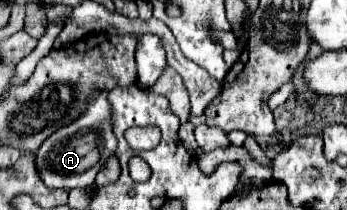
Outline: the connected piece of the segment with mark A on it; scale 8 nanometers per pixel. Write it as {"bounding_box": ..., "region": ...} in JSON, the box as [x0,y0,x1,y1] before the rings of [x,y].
{"bounding_box":[36,92,116,190],"region":[[[98,92],[94,102],[88,104],[88,110],[82,114],[82,118],[60,128],[36,152],[38,172],[48,188],[72,190],[92,186],[98,170],[104,166],[108,156],[116,152],[116,138],[112,134],[112,114],[106,94],[108,92]]]}

